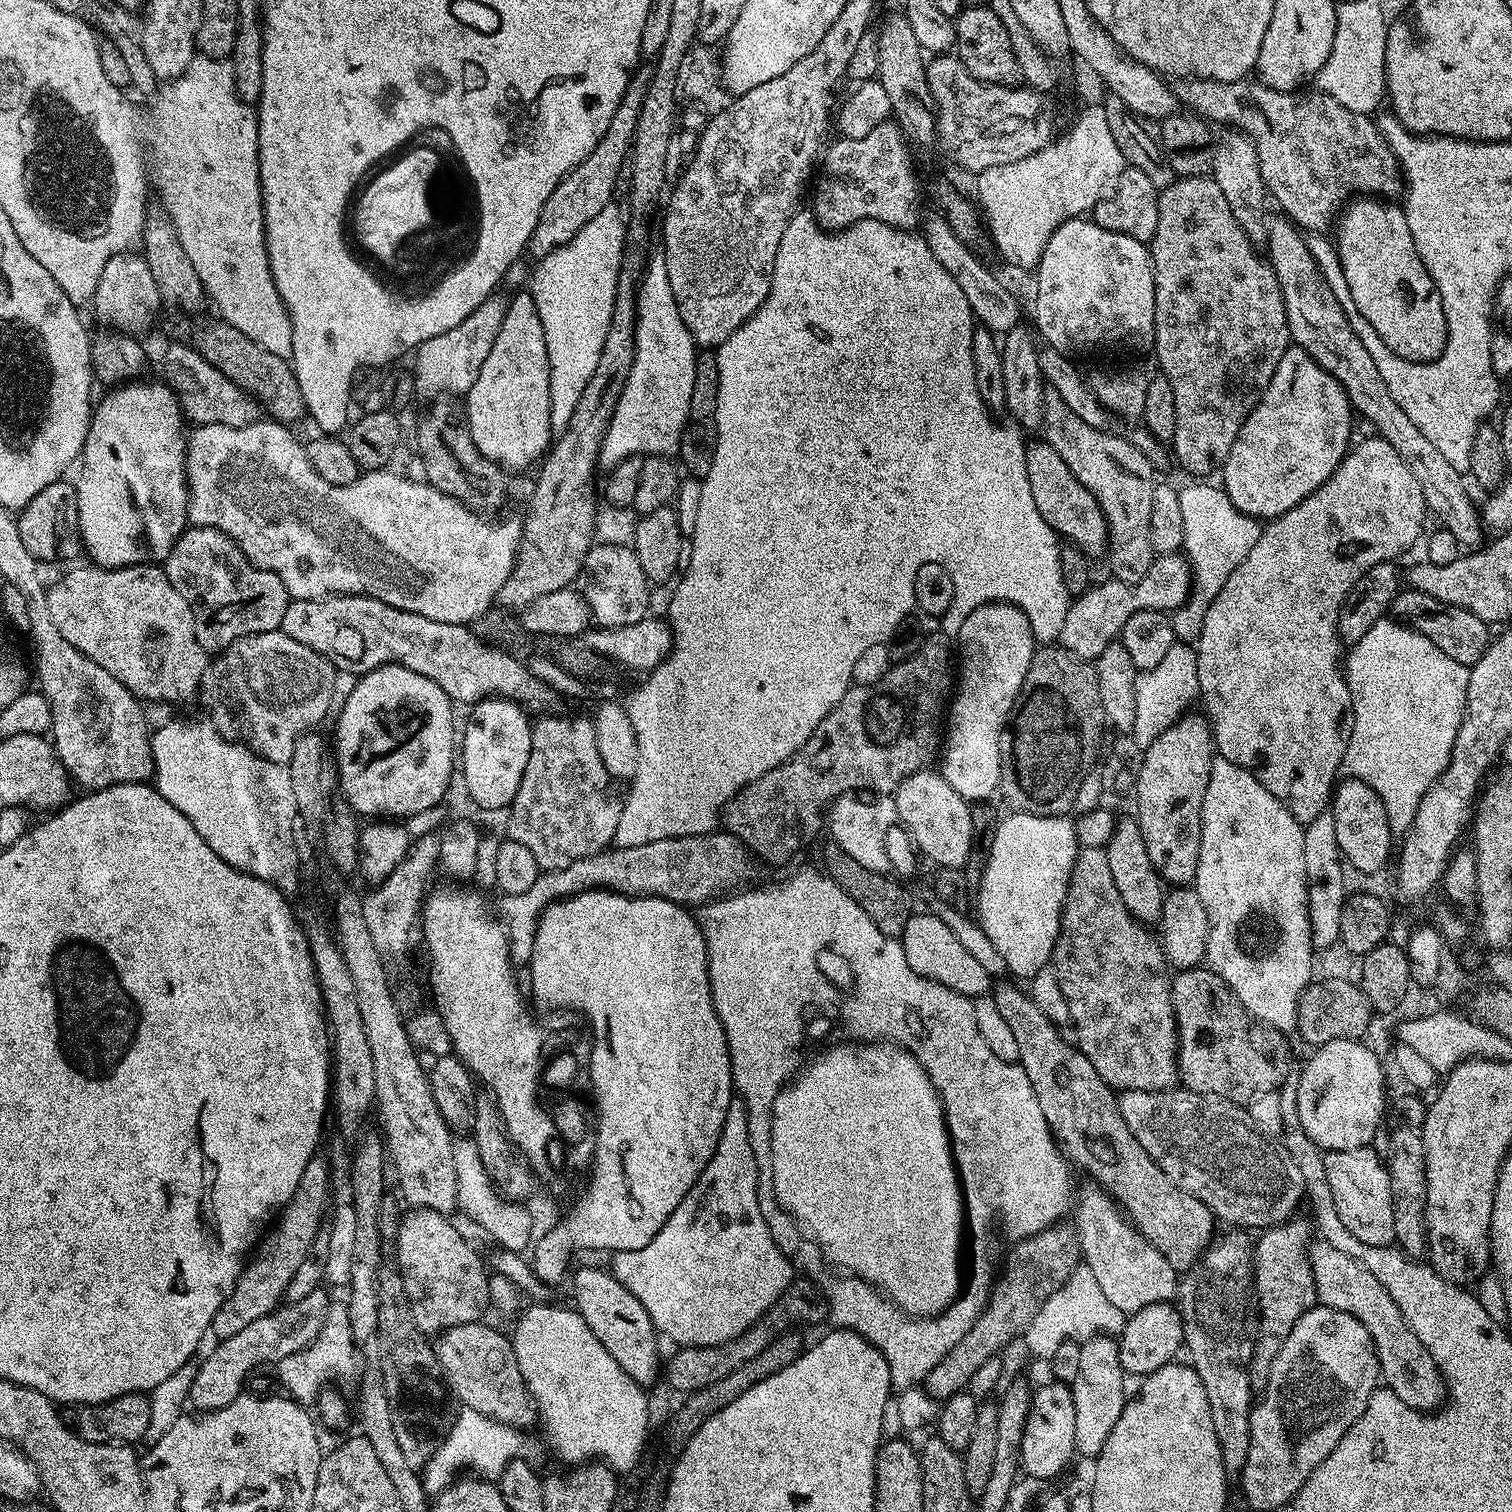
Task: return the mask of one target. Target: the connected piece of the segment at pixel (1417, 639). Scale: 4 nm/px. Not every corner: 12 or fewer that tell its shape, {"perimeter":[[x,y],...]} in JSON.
{"perimeter":[[1392,618],[1346,656],[1340,776],[1393,833],[1450,762],[1469,665]]}

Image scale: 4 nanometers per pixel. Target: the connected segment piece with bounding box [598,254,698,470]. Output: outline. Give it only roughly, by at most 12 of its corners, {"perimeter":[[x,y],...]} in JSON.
{"perimeter":[[663,255],[636,290],[636,349],[599,467],[679,453],[698,346]]}

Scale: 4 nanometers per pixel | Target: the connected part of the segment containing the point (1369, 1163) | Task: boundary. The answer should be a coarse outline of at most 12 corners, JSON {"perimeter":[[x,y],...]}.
{"perimeter":[[1375,1147],[1323,1153],[1343,1225],[1396,1239],[1385,1161]]}

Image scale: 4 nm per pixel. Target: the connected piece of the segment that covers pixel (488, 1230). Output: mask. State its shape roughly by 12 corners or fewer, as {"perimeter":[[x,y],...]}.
{"perimeter":[[471,1139],[455,1145],[456,1208],[523,1253],[530,1214],[499,1195]]}

